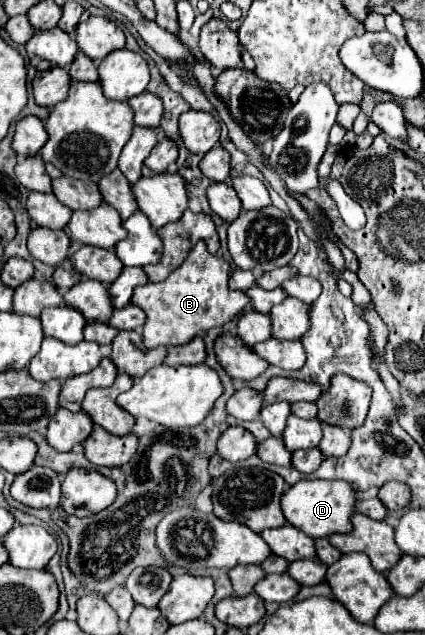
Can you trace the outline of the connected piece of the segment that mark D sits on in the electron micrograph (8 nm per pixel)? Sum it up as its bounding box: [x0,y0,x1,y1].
[282,480,356,538]

